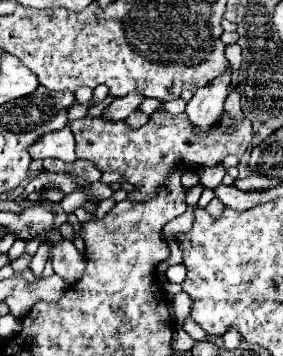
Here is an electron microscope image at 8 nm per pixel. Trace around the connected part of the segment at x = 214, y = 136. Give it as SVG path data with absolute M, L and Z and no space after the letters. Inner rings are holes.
M154 112L148 124L138 130L128 128L124 122L106 122L104 118L80 118L70 122L70 128L76 136L78 158L92 160L102 172L118 172L126 176L126 180L136 186L128 198L136 202L152 198L164 186L172 168L180 166L184 170L198 170L214 166L228 154L242 156L252 140L250 120L246 118L242 122L234 122L228 114L224 114L222 122L204 138L198 138L192 132L186 116L168 112Z

